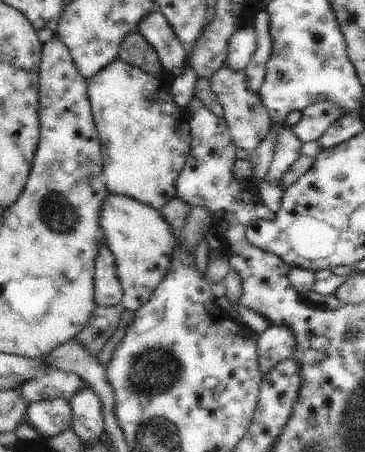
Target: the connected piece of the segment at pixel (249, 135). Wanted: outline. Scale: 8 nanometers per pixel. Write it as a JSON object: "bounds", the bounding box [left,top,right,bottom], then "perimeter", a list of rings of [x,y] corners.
{"bounds":[210,64,274,152],"perimeter":[[[226,64],[216,70],[210,76],[212,92],[218,96],[224,110],[224,120],[230,128],[232,140],[238,148],[252,152],[266,138],[266,134],[274,124],[270,118],[267,108],[260,98],[260,92],[252,92],[248,88],[246,70],[232,70]]]}

